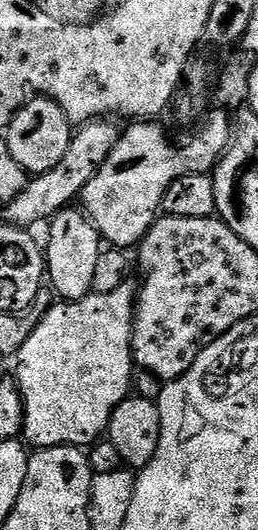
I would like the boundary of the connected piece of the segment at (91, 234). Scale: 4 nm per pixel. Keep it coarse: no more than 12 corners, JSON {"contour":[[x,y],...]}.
{"contour":[[72,206],[47,228],[46,276],[61,301],[92,292],[101,234]]}

